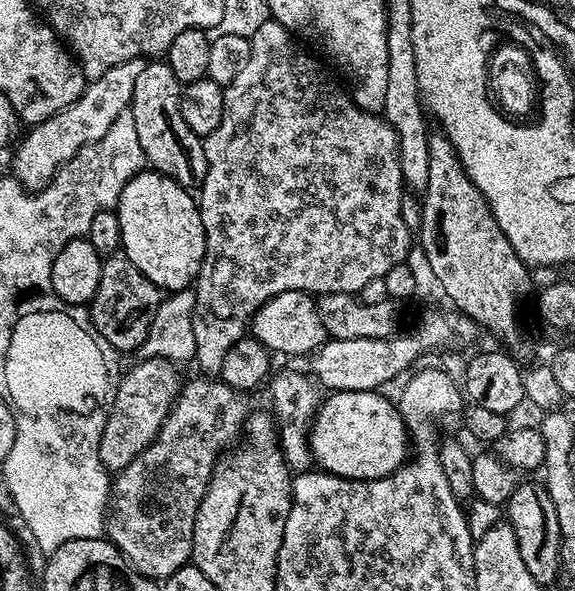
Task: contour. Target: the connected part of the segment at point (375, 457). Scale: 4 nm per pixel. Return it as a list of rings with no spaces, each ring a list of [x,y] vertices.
[[[334,391],[324,396],[309,429],[309,448],[320,470],[340,479],[382,479],[397,471],[411,451],[400,410],[377,391]]]

